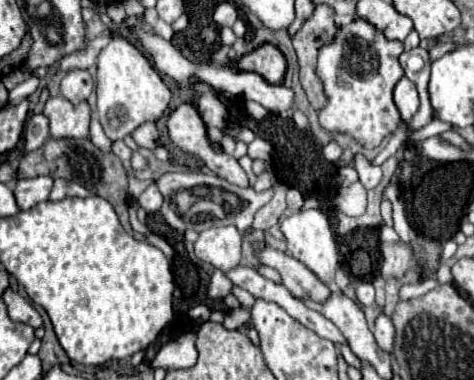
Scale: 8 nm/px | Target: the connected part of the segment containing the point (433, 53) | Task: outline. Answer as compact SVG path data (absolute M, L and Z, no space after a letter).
M446 41L446 43L436 43L432 49L430 49L430 59L434 61L434 59L438 59L438 57L442 57L444 53L450 53L452 49L456 49L458 45L456 43L450 43L450 41Z

